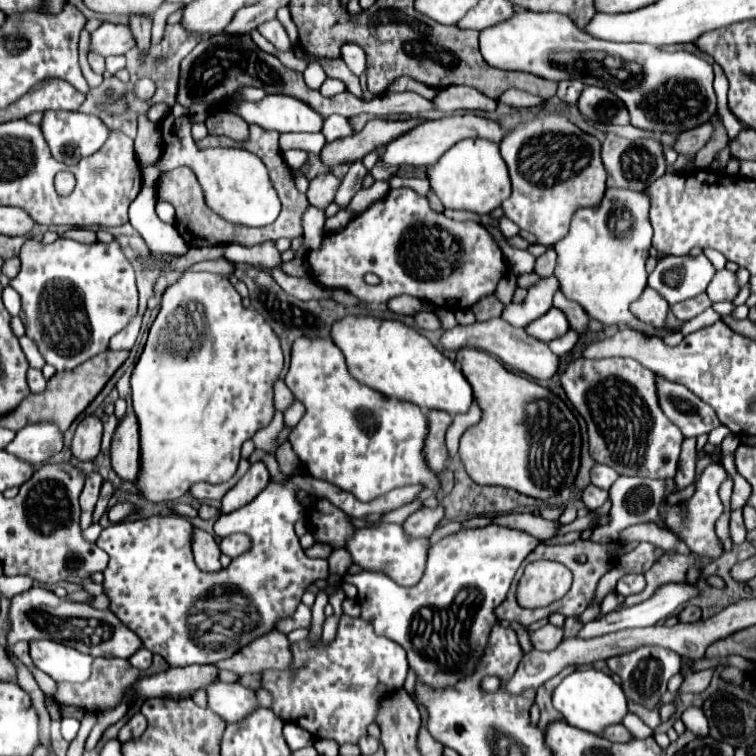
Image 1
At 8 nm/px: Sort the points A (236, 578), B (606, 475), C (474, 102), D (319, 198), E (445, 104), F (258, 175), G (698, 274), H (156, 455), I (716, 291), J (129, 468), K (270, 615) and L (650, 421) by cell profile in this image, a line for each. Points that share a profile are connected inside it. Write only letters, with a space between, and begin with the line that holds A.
A K
B
C E
D
F
G
H
I
J
L

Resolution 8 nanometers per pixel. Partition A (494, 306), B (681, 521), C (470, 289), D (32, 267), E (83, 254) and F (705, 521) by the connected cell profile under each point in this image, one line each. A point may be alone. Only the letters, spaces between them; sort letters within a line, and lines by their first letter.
A
B F
C
D E

